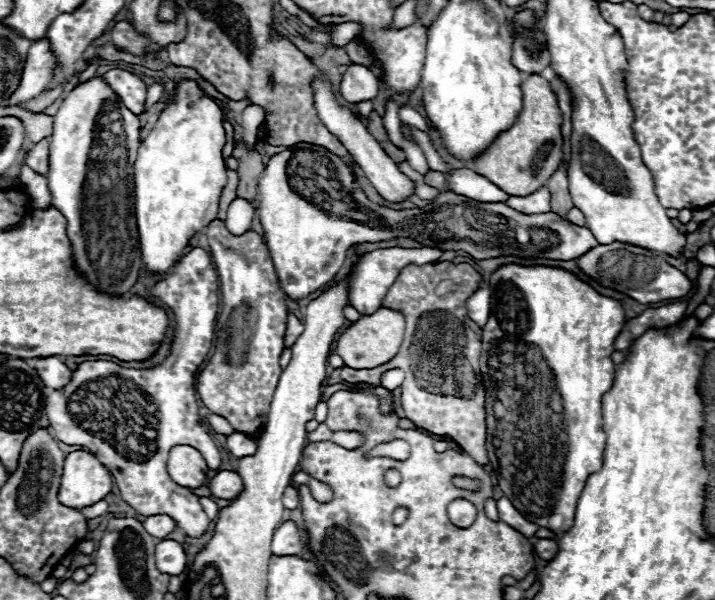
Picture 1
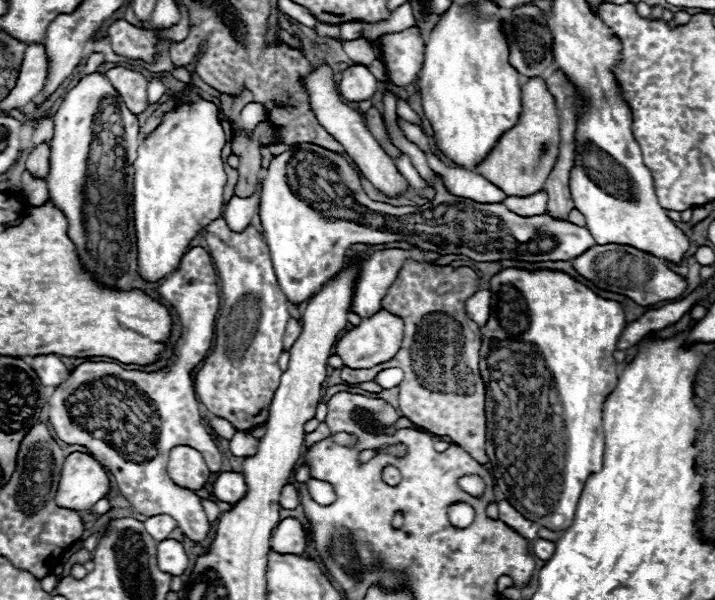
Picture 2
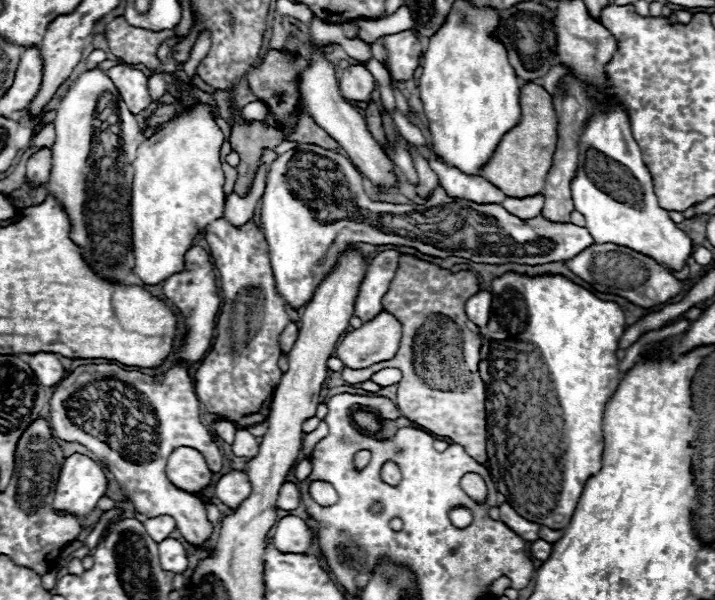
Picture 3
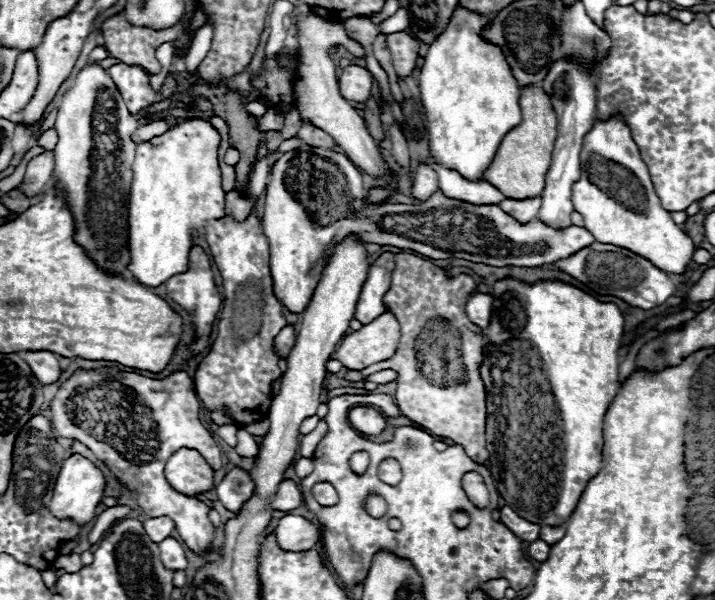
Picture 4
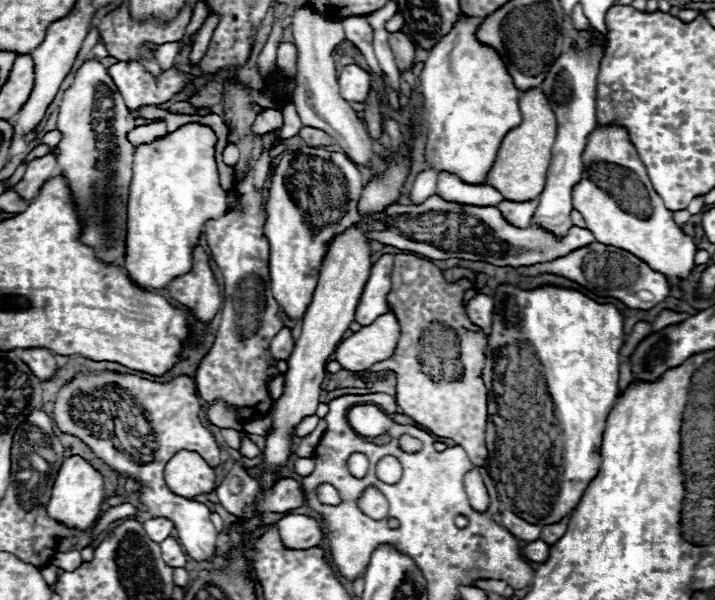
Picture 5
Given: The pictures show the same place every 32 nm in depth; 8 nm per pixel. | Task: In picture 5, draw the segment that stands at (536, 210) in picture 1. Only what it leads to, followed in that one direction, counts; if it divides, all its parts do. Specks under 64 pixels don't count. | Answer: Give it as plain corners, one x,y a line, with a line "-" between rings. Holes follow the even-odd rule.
502,200
500,204
496,204
496,208
500,210
500,214
504,216
504,220
516,228
526,228
530,224
530,218
536,210
538,200
534,202
524,202
524,204
512,204
508,200

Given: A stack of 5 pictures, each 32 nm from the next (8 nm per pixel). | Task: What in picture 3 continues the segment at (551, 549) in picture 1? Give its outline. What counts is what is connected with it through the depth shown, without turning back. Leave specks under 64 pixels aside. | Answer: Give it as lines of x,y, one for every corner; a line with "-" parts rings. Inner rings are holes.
534,540
532,544
530,544
530,554
536,558
536,560
548,560
550,558
550,552
552,552
552,544
550,542
546,542
546,540

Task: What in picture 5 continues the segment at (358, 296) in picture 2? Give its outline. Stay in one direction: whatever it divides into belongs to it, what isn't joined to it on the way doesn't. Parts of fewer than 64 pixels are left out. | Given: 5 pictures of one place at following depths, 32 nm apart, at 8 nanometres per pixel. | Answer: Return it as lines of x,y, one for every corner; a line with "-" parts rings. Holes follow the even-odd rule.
384,254
378,262
370,268
370,278
364,286
360,304
356,308
356,322
360,326
372,324
378,316
390,312
388,306
388,292
390,292
390,280
392,280
392,268
394,268
394,256

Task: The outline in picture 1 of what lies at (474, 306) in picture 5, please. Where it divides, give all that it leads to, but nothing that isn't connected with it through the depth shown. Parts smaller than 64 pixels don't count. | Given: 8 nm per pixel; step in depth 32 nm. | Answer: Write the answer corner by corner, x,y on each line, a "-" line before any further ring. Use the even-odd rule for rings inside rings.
488,288
474,292
468,302
466,302
466,310
470,320
474,320
478,326
484,326
488,316
490,316
490,296
492,292

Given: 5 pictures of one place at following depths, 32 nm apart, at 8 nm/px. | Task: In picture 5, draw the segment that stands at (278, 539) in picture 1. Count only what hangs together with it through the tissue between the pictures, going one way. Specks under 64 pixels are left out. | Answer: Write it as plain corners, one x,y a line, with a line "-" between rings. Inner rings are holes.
286,514
280,522
280,538
288,548
312,548
324,540
320,520
304,514

